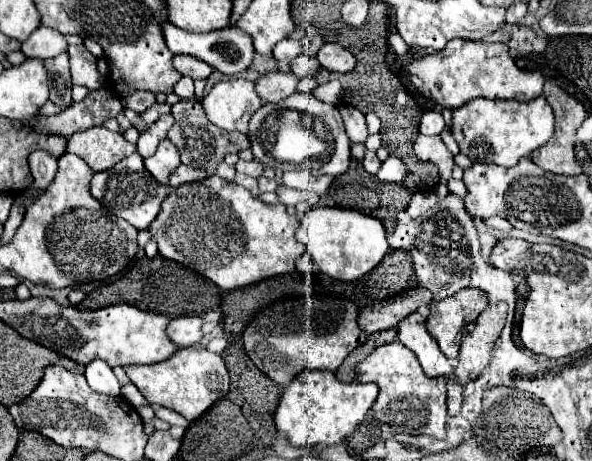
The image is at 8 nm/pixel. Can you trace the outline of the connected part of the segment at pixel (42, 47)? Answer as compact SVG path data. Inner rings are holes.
M41 25L23 43L21 51L25 53L25 57L49 59L49 57L57 57L57 55L65 53L67 51L67 41L65 41L65 35L61 35L57 29L49 29L49 27Z

